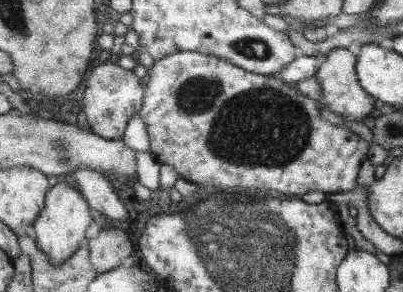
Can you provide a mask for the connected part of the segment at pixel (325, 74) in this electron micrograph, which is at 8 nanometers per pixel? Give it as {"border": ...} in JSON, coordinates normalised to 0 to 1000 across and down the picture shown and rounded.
{"border":[[[824,168],[811,188],[811,205],[789,229],[782,253],[787,281],[799,298],[799,346],[814,377],[849,397],[859,425],[873,418],[901,418],[908,397],[933,387],[938,353],[926,329],[918,329],[896,295],[886,271],[881,236],[883,202],[864,168]]]}

